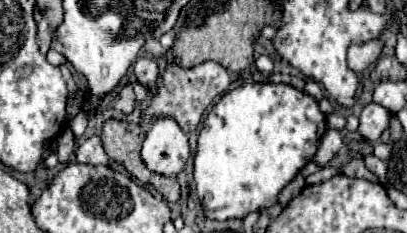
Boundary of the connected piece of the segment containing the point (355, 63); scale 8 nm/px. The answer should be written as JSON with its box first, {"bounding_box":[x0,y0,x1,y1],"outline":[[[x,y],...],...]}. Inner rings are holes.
{"bounding_box":[347,40,381,74],"outline":[[[369,40],[365,44],[355,44],[349,48],[347,52],[347,66],[361,74],[363,70],[367,70],[373,62],[377,62],[377,58],[381,56],[381,42],[379,40]]]}

